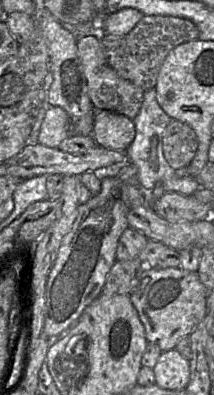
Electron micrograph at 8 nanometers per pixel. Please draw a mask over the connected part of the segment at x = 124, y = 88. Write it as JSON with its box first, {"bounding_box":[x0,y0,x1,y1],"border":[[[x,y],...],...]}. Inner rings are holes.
{"bounding_box":[77,35,144,120],"border":[[[89,35],[78,39],[77,50],[87,82],[88,95],[96,111],[116,112],[133,120],[141,108],[144,91],[121,78],[108,64],[101,40],[96,36]]]}

